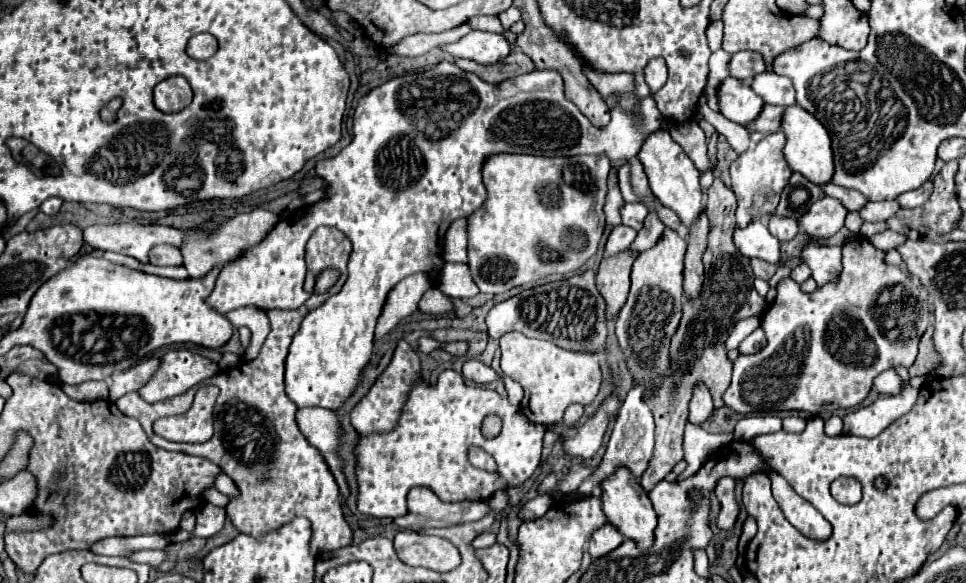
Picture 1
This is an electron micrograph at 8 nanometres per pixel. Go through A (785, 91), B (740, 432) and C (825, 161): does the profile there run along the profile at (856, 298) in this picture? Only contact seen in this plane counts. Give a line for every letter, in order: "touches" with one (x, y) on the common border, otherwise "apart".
A: apart
B: touches (756, 414)
C: apart

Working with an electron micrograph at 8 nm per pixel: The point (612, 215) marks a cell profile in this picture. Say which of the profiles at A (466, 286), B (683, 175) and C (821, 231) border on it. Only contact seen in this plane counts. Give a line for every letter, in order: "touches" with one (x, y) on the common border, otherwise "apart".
A: touches (605, 196)
B: apart
C: apart

